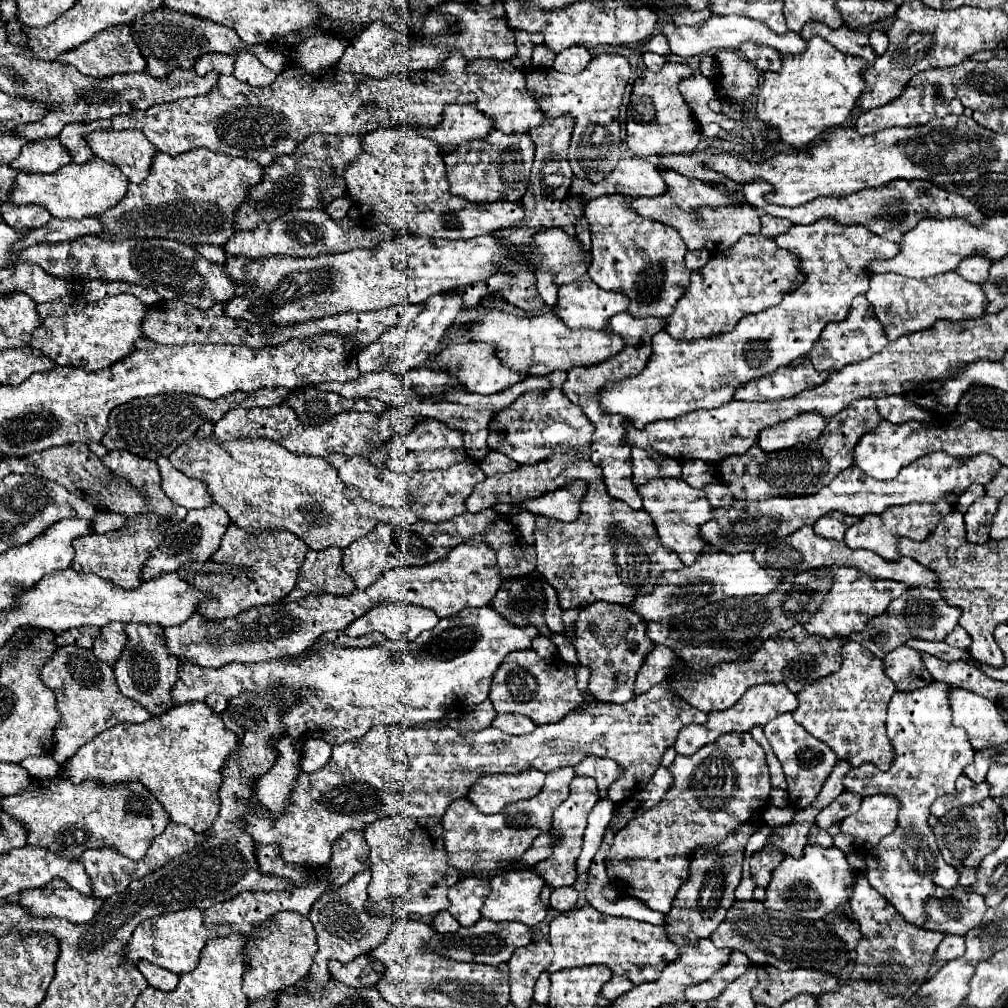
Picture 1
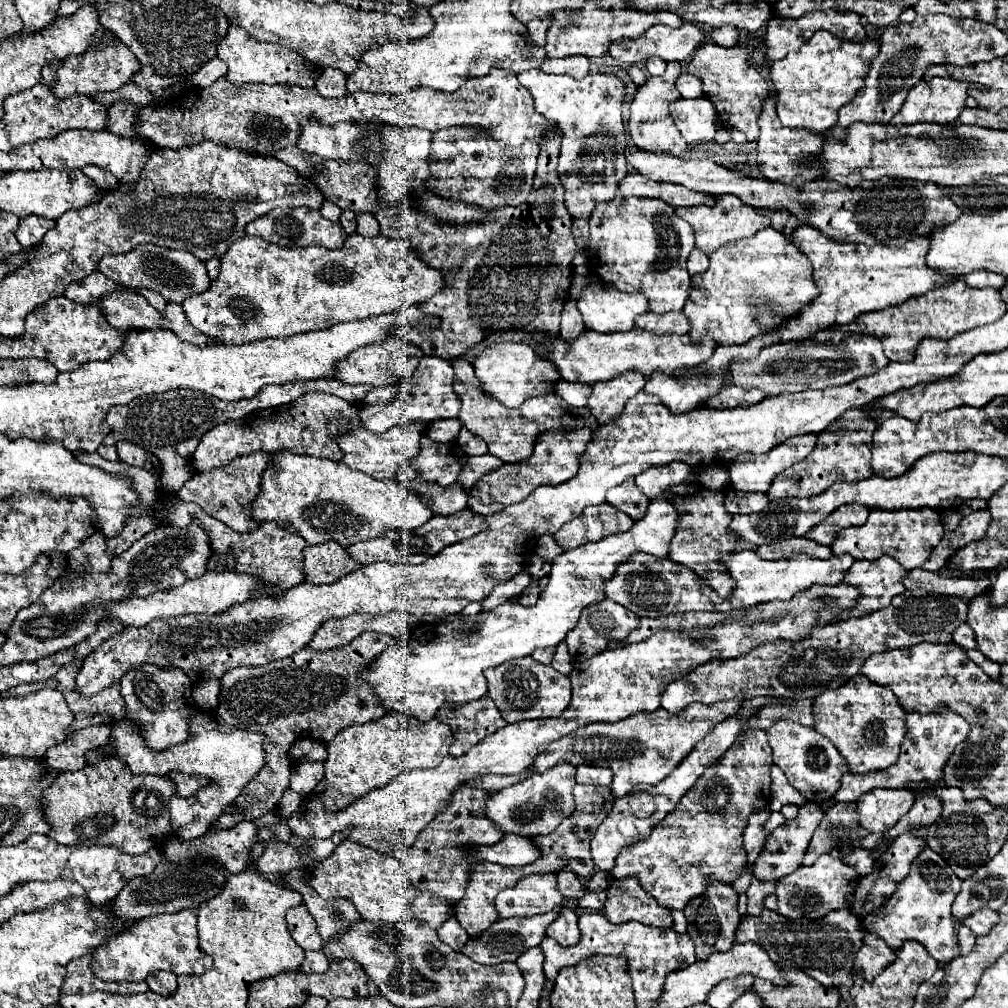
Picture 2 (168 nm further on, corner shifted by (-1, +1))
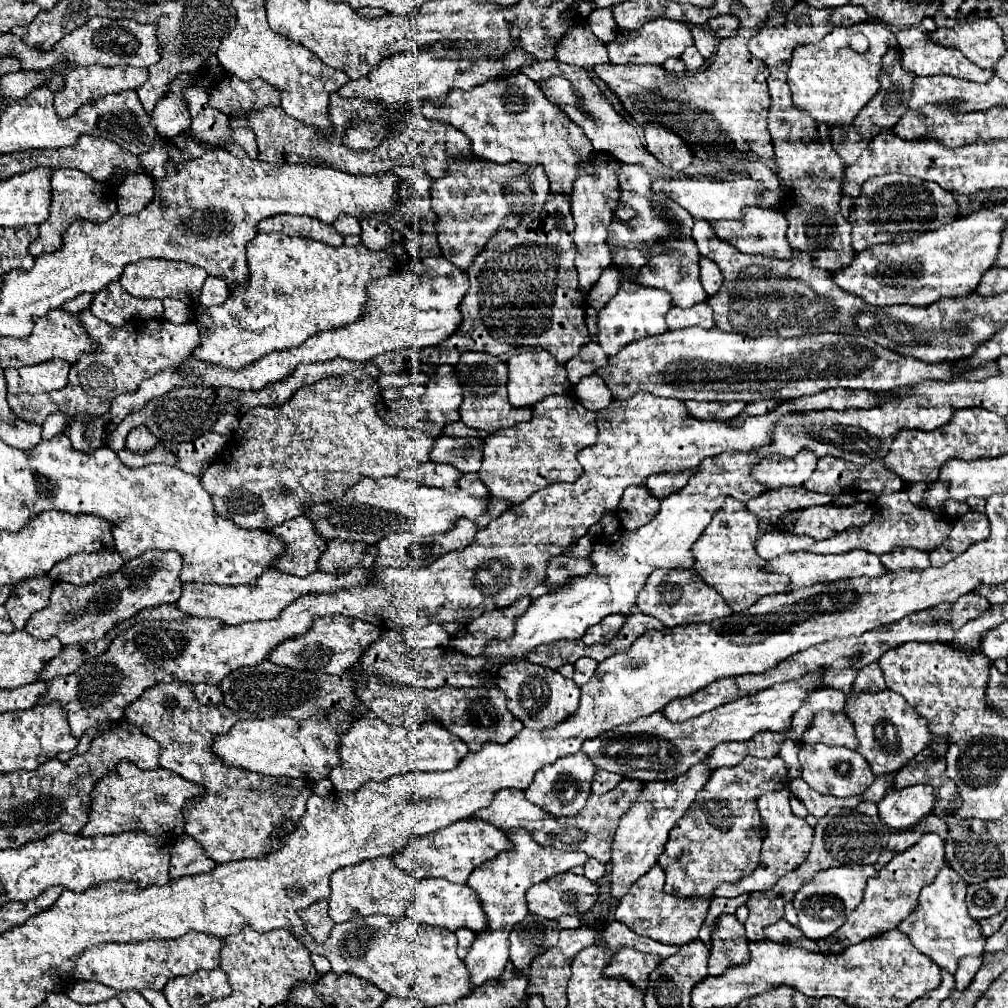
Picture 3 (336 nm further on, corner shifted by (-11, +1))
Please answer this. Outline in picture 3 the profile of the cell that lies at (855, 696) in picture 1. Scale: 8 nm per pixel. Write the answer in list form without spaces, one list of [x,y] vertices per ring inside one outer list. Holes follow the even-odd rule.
[[[859,692],[855,696],[847,696],[843,710],[855,728],[855,738],[859,742],[857,752],[865,756],[875,776],[901,770],[933,740],[931,732],[927,732],[927,724],[923,724],[923,718],[897,692]]]

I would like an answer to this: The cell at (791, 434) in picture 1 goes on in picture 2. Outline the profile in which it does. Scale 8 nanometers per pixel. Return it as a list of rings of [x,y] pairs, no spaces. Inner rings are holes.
[[[817,434],[793,436],[793,440],[785,440],[765,456],[737,456],[737,460],[731,460],[729,464],[733,488],[741,492],[767,492],[775,476],[795,462],[805,460],[805,456],[815,448],[815,442]]]

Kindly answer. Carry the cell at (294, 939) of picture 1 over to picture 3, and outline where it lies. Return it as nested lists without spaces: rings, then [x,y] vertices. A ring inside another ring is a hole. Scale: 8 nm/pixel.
[[[319,900],[309,908],[299,910],[299,918],[303,920],[305,930],[313,936],[317,944],[323,944],[329,938],[331,928],[335,926],[335,922],[329,918],[329,906],[325,900]]]

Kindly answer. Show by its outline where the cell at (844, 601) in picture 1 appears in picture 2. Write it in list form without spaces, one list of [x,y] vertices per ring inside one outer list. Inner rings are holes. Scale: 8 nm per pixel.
[[[881,556],[877,560],[855,560],[851,570],[845,574],[845,582],[857,586],[863,596],[853,610],[841,614],[841,620],[863,616],[889,606],[893,596],[905,592],[901,580],[907,574],[909,570],[901,568],[901,564],[893,560],[893,556]]]

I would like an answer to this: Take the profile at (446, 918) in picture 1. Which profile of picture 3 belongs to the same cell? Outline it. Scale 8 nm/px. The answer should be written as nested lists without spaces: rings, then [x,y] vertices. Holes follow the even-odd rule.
[[[459,928],[455,932],[455,936],[457,936],[457,954],[461,958],[465,958],[469,948],[471,948],[471,944],[473,944],[473,940],[475,940],[475,932],[469,930],[469,928]]]

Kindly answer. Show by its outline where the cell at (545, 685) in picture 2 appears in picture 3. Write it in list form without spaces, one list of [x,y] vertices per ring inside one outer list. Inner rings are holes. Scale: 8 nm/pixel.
[[[517,660],[515,664],[503,664],[503,668],[499,668],[499,672],[497,672],[497,686],[507,696],[509,712],[517,720],[521,720],[523,726],[527,726],[531,730],[551,728],[559,720],[565,720],[567,716],[571,716],[575,712],[575,708],[579,706],[581,690],[573,680],[563,678],[557,670],[543,668],[543,666],[531,664],[527,660]]]

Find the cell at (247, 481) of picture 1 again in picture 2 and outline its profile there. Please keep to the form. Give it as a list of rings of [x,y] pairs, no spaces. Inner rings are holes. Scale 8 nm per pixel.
[[[279,450],[273,458],[273,466],[263,474],[261,492],[251,504],[251,514],[261,522],[275,520],[281,528],[289,528],[289,532],[305,538],[307,544],[323,544],[335,540],[343,548],[377,538],[387,530],[413,530],[417,526],[423,526],[433,516],[433,512],[429,512],[429,508],[421,502],[419,492],[407,488],[405,484],[399,484],[395,478],[375,480],[359,470],[349,468],[343,462],[299,456],[289,450]]]

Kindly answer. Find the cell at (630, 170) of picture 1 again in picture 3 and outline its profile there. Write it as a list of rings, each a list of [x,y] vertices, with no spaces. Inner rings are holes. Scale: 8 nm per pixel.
[[[737,178],[729,182],[715,182],[715,180],[689,180],[659,179],[653,182],[653,192],[666,193],[671,200],[675,200],[679,206],[683,206],[687,212],[691,212],[693,218],[705,218],[705,220],[737,220],[743,214],[745,206],[763,206],[771,208],[779,204],[779,200],[785,196],[785,188],[781,186],[777,192],[767,192],[759,182],[751,178]]]

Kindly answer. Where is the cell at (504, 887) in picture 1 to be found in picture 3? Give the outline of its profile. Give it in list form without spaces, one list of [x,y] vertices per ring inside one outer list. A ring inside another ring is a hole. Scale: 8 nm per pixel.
[[[563,872],[551,880],[533,884],[527,890],[529,912],[541,918],[559,918],[561,914],[587,914],[599,894],[599,886],[585,876]]]

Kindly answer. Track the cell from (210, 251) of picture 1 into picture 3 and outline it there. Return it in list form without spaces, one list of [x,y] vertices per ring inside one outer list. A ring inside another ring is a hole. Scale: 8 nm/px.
[[[207,278],[201,290],[201,304],[221,304],[229,296],[227,282],[223,278]]]

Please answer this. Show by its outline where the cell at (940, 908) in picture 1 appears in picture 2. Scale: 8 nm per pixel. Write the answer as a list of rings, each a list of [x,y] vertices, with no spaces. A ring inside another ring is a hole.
[[[981,908],[973,916],[965,918],[963,924],[969,926],[977,936],[987,936],[989,930],[993,928],[993,924],[997,924],[997,920],[999,920],[999,912],[995,912],[991,908]]]

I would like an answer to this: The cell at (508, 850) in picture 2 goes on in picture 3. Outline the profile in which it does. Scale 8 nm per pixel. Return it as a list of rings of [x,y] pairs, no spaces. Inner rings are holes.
[[[469,818],[469,820],[459,820],[451,826],[439,830],[439,832],[427,834],[423,838],[409,840],[407,848],[403,848],[403,852],[395,854],[393,860],[399,868],[413,874],[417,880],[445,878],[445,880],[451,880],[453,884],[465,884],[469,874],[473,872],[473,868],[495,858],[501,852],[511,852],[511,850],[513,850],[513,844],[507,838],[507,834],[499,832],[495,826],[491,826],[483,820]]]

